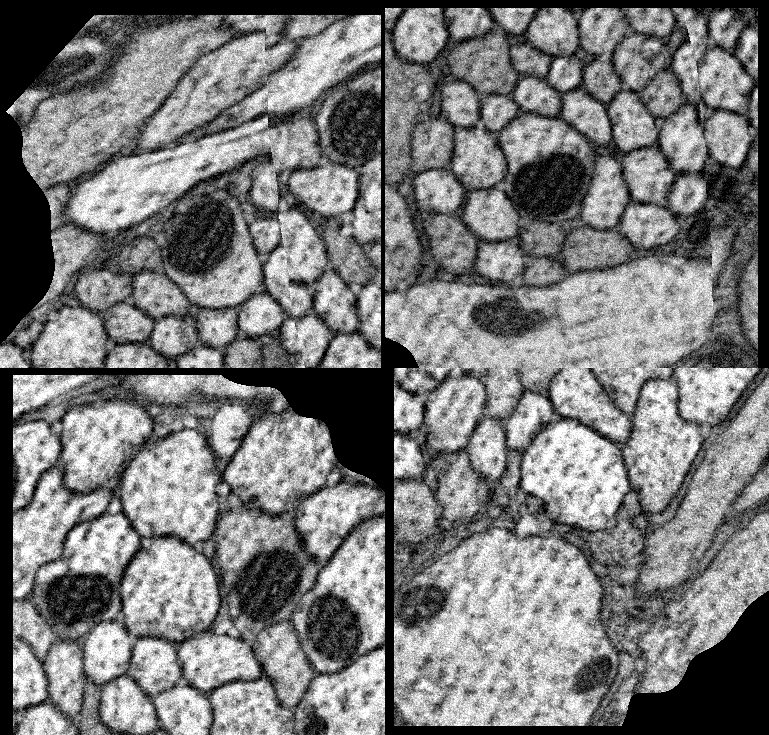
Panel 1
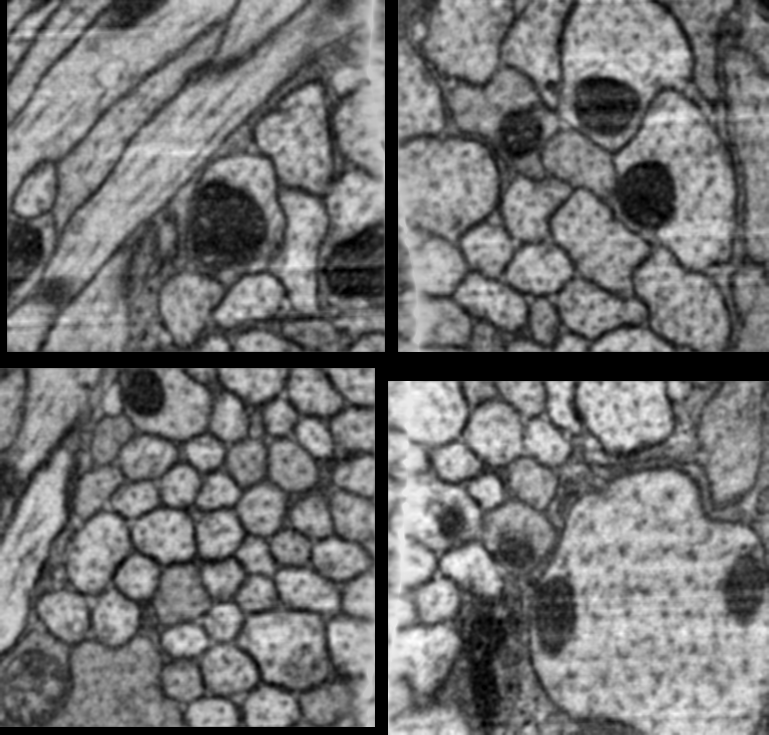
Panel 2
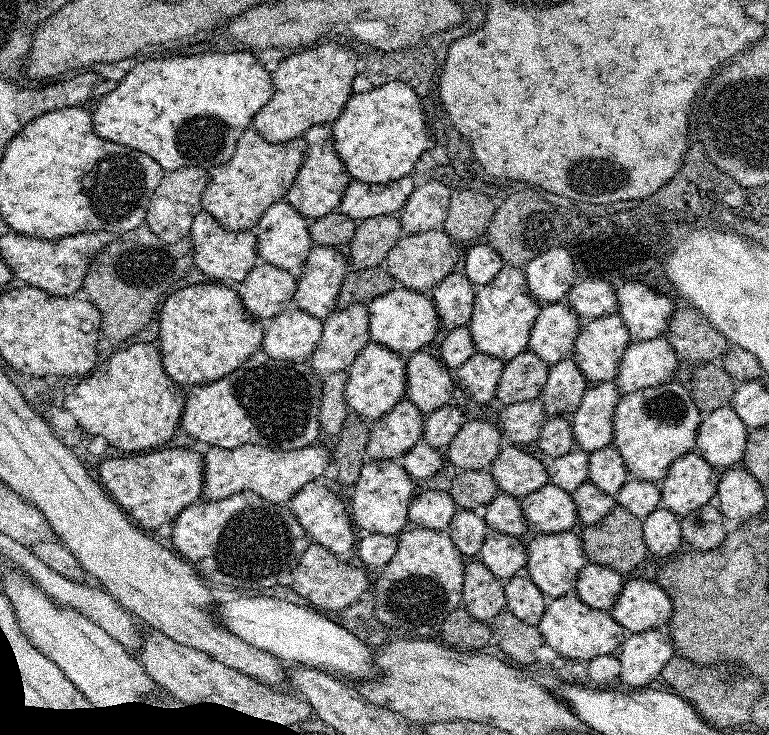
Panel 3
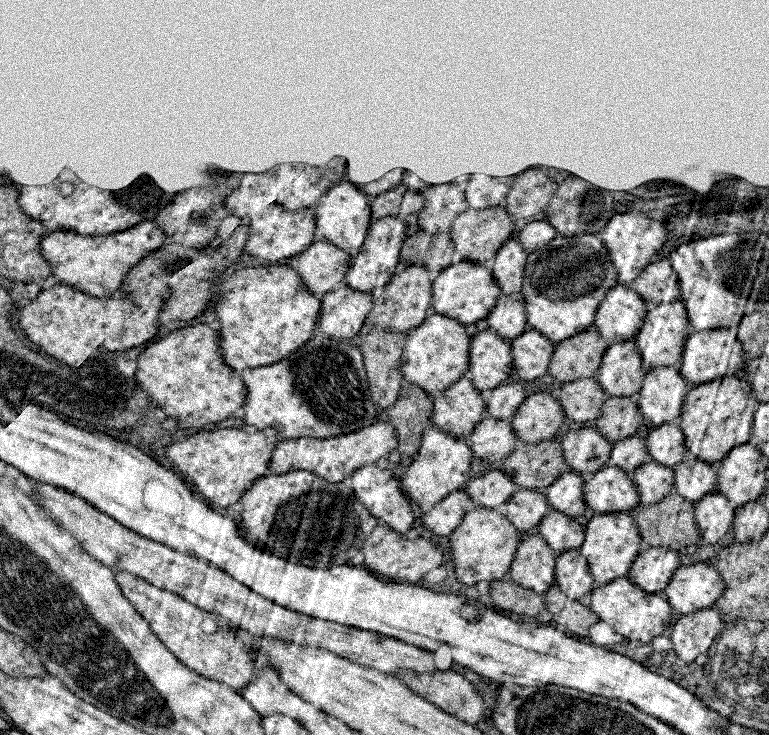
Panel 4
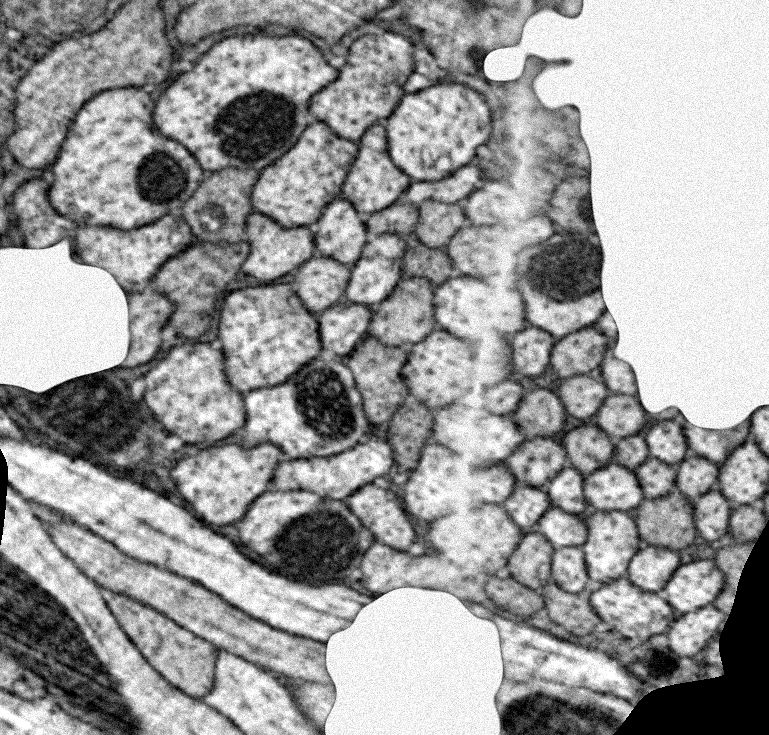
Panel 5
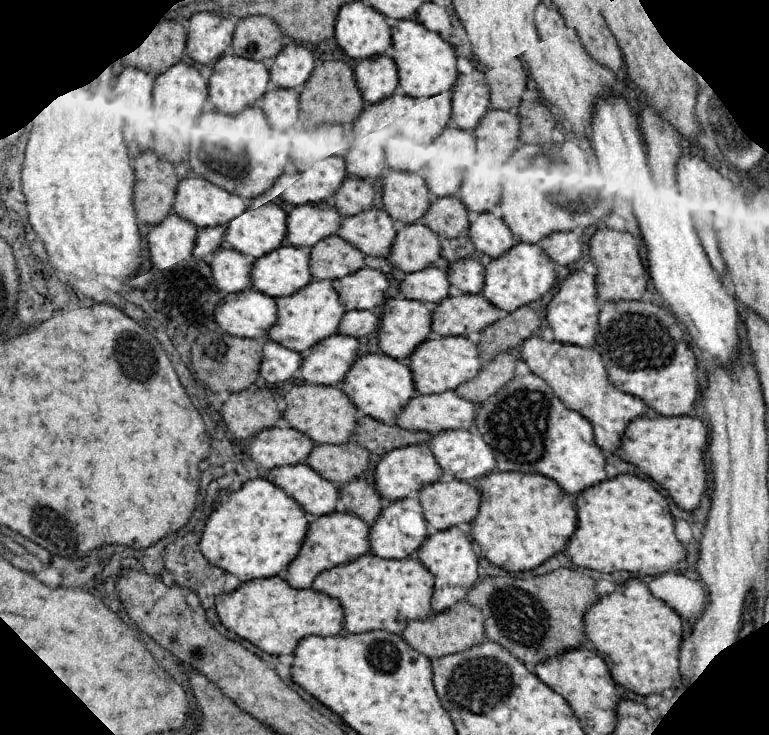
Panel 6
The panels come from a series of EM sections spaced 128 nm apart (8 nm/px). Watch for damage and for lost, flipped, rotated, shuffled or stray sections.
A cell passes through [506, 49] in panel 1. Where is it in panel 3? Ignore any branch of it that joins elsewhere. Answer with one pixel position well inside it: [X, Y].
[616, 542]

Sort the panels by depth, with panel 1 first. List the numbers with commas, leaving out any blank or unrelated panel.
1, 6, 3, 2, 4, 5

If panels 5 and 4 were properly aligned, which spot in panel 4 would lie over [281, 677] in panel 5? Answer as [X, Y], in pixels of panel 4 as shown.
[296, 656]

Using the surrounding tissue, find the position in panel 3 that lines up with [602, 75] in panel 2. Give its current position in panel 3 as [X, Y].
[99, 188]

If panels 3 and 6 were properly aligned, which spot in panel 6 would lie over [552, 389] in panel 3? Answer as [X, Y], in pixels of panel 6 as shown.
[309, 225]

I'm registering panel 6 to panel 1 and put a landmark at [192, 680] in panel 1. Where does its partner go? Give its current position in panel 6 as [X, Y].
[443, 543]

